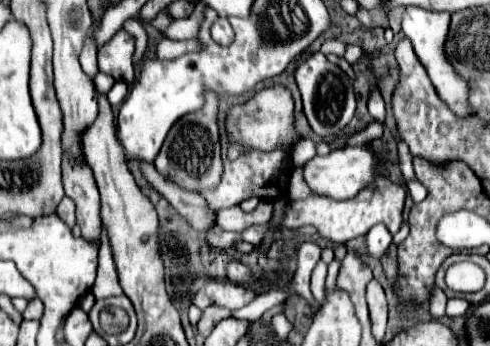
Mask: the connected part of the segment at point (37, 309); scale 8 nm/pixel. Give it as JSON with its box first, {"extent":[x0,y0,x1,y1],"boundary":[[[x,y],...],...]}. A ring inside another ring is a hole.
{"extent":[23,299,43,321],"boundary":[[[39,299],[29,301],[27,309],[23,311],[23,319],[35,319],[35,321],[39,321],[41,315],[43,315],[43,303]]]}

